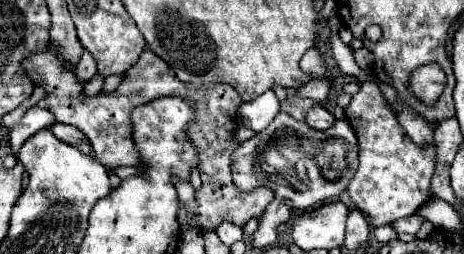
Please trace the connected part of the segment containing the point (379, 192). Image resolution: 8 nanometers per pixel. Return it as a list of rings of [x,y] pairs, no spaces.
[[[365,82],[345,112],[359,140],[359,168],[347,188],[353,204],[369,216],[375,228],[417,214],[417,210],[433,198],[431,176],[435,172],[435,142],[417,146],[399,126],[375,82]]]

